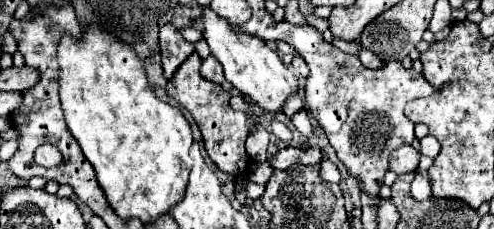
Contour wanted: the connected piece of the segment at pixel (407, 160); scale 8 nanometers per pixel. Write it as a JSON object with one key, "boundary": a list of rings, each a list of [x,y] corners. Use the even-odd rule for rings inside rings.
{"boundary":[[[402,145],[390,155],[390,171],[394,171],[396,175],[412,173],[418,167],[418,159],[420,159],[420,153],[412,149],[412,145]]]}

